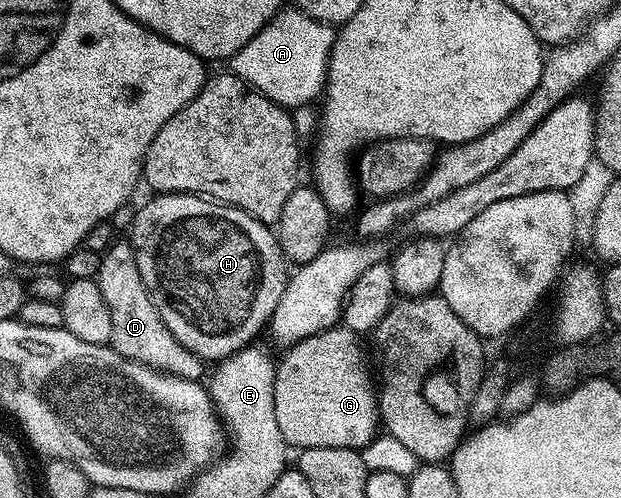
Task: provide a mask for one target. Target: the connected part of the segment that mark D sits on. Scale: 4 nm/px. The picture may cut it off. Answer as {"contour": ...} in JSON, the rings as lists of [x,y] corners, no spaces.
{"contour":[[[132,242],[111,244],[97,267],[95,278],[99,285],[99,293],[103,293],[103,301],[107,301],[111,309],[109,343],[120,355],[175,377],[195,380],[202,378],[201,374],[204,373],[206,364],[191,349],[175,341],[175,333],[171,333],[171,329],[163,325],[163,317],[159,317],[149,291],[143,285]]]}

